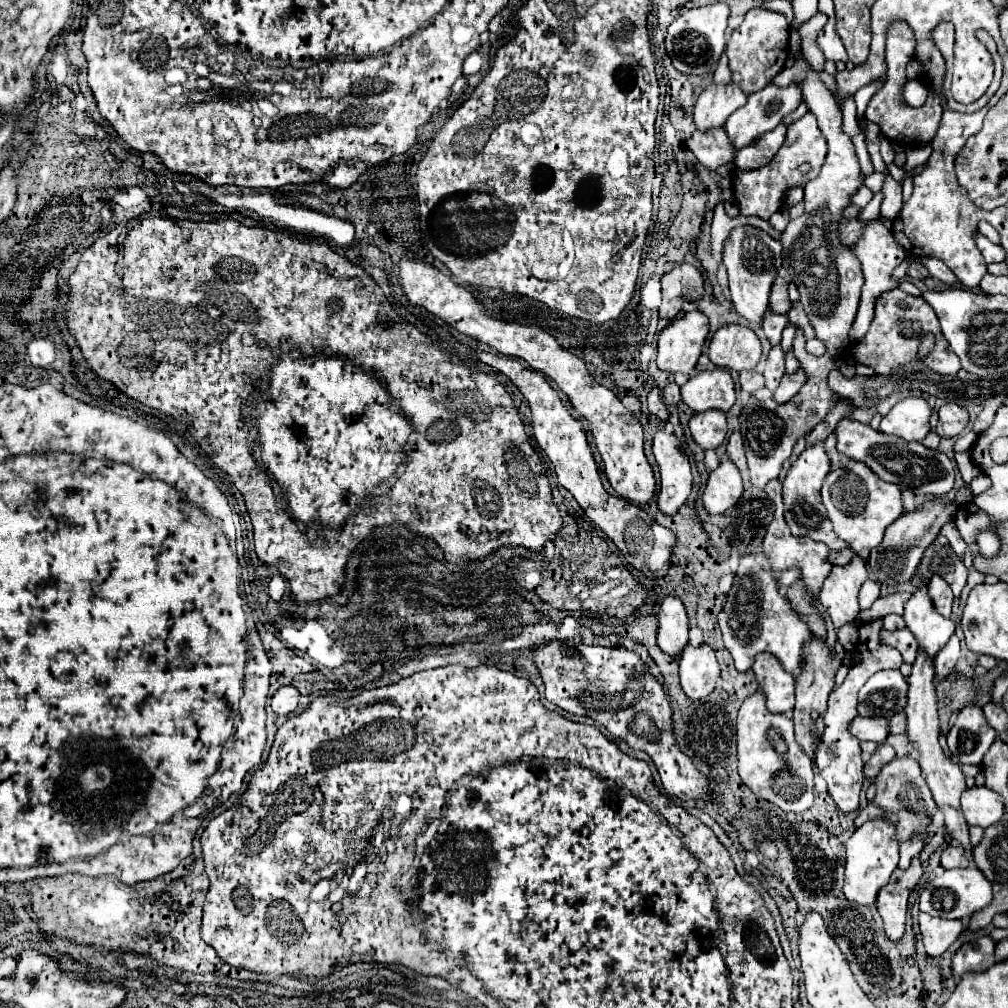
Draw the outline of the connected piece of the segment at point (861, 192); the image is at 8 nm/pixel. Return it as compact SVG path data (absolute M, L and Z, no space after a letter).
M860 186L852 196L850 196L850 204L852 206L858 206L858 208L864 208L870 200L872 200L872 192L866 188L866 186Z

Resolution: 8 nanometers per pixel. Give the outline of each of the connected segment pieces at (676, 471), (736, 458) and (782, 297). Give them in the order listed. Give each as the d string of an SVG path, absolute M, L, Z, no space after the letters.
M658 430L656 436L654 436L654 458L658 462L660 478L662 478L660 492L658 492L658 508L664 514L674 514L684 504L684 500L688 498L688 494L692 490L692 486L690 486L692 484L692 472L690 472L688 456L684 454L684 450L680 446L680 440L674 434Z
M732 432L732 436L728 438L726 454L728 454L728 458L738 466L738 470L742 472L742 478L748 480L748 468L746 468L746 458L744 458L744 446L742 446L742 436L740 436L740 432Z
M776 278L774 280L774 288L770 294L770 312L776 314L788 314L788 310L792 308L792 302L788 298L788 284L784 282L784 278Z

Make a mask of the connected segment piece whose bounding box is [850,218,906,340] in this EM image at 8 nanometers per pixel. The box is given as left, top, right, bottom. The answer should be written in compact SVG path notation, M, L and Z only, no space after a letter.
M880 218L868 220L868 222L864 224L864 232L862 232L860 240L858 240L856 244L852 244L850 248L852 248L854 254L858 256L862 268L864 268L864 278L866 278L866 282L864 282L864 292L862 292L862 298L860 298L860 308L858 308L856 320L854 320L852 330L850 330L850 340L860 340L860 338L864 338L864 334L866 334L866 330L868 330L872 318L874 318L874 302L876 302L876 298L878 298L882 292L886 292L886 290L898 286L898 280L892 280L890 276L892 276L892 270L904 260L906 252L904 252L902 246L894 240L892 232L886 230L886 226L882 224Z

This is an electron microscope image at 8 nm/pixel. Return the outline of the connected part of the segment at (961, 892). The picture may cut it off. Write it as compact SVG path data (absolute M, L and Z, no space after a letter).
M952 868L944 874L936 876L932 882L928 882L920 894L920 912L938 916L938 918L950 918L950 920L962 920L972 916L974 912L986 908L992 902L992 886L986 880L986 876L976 868Z

